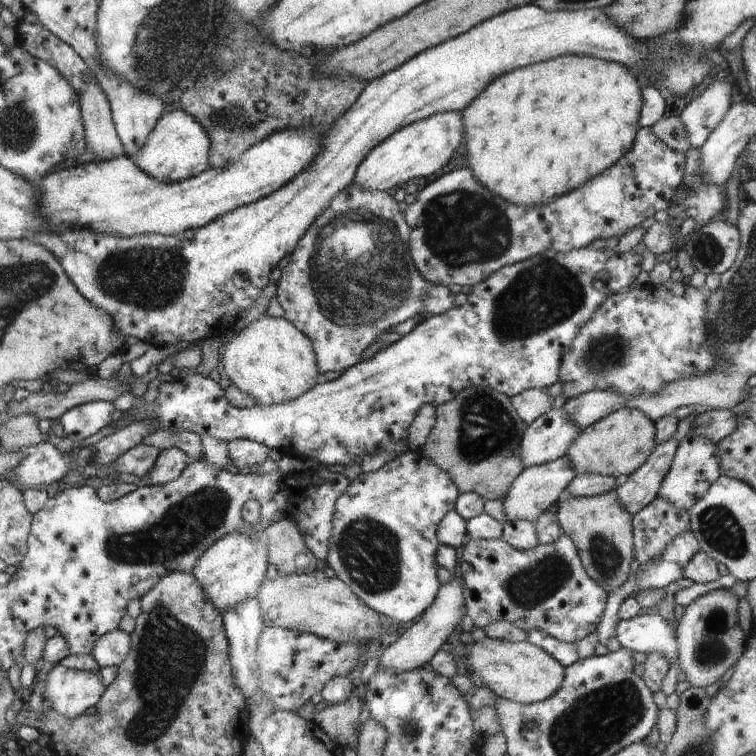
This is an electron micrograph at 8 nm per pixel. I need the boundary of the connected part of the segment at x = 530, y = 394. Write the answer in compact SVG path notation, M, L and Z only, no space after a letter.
M535 387L534 389L525 389L512 397L511 404L518 410L520 418L528 426L535 423L541 415L550 411L552 398L548 394L548 387Z

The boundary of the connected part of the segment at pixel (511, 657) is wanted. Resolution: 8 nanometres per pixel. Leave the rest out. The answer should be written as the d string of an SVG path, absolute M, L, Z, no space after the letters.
M485 636L465 646L467 656L461 663L465 673L475 673L492 693L498 697L524 705L550 699L563 687L566 670L550 654L529 641L510 643Z

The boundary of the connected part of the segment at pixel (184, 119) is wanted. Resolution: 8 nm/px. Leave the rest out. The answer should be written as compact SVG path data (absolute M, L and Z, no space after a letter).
M183 109L166 112L156 124L145 146L132 160L144 173L164 183L193 178L211 167L212 143L209 133L200 120Z

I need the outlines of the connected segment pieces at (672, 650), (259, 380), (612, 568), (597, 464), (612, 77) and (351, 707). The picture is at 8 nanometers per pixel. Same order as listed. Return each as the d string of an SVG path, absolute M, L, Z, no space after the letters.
M656 612L640 614L632 619L620 619L616 628L619 644L631 652L662 654L668 659L677 657L675 629Z
M263 315L238 334L228 333L221 353L222 368L233 386L255 397L260 405L291 403L311 391L316 384L319 366L316 366L313 343L284 317Z
M565 490L556 506L557 522L569 541L574 542L587 573L608 594L621 587L627 581L628 564L632 564L634 558L632 542L635 540L632 540L630 514L623 509L619 494L612 490L597 496L574 497Z
M629 407L612 412L592 427L582 429L568 448L567 458L576 474L593 473L620 479L639 471L658 447L657 426L650 416Z
M561 55L548 61L540 61L520 69L512 70L495 78L494 82L463 112L465 117L465 141L468 167L473 170L476 178L492 188L492 193L511 201L516 205L539 206L550 203L553 199L580 188L588 180L611 168L622 156L625 156L634 145L634 136L638 130L640 108L645 104L642 100L643 89L636 74L624 65L615 61L601 60L585 55Z
M353 692L344 703L329 705L325 710L317 711L314 722L332 741L355 749L361 703L360 692Z

